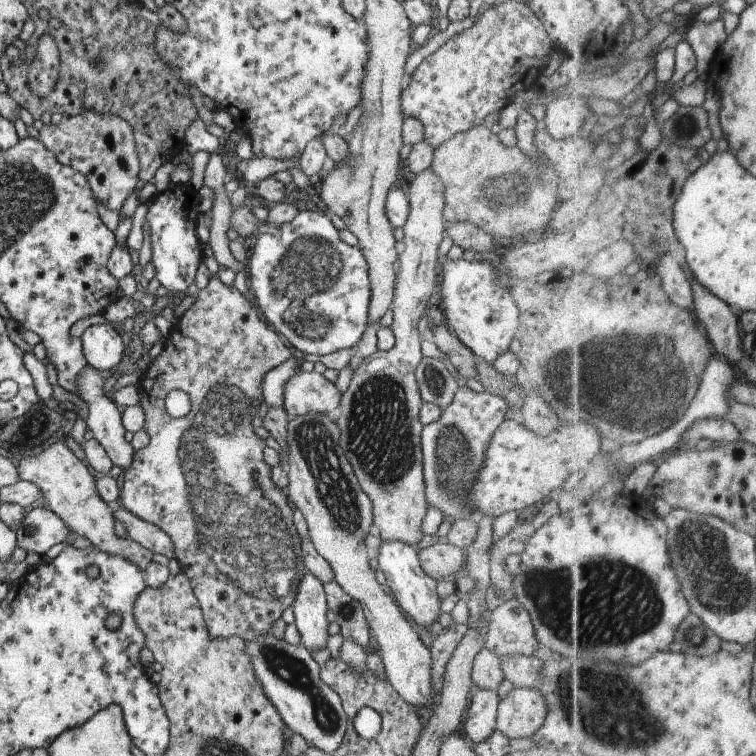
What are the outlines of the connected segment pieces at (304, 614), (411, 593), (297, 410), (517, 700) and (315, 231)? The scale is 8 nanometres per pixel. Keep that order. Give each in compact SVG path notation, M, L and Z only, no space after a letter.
M306 572L296 585L295 592L291 610L293 610L293 623L298 630L301 646L309 652L323 650L329 636L323 586L311 573Z
M381 540L377 555L373 555L374 568L378 576L389 592L393 596L395 604L399 607L405 616L413 623L415 628L421 626L426 630L434 632L438 627L438 619L441 613L439 608L440 600L435 593L436 581L429 578L419 564L417 554L414 548L393 540Z
M298 370L285 382L283 406L286 416L311 413L326 415L337 408L341 393L321 373Z
M512 687L498 699L495 729L509 740L531 738L542 726L546 712L545 700L537 690Z
M313 210L299 211L289 222L277 226L262 221L245 263L248 290L255 299L257 312L261 312L266 323L271 324L278 335L285 336L295 350L311 356L352 348L360 342L367 326L370 297L367 262L361 250L339 239L337 231L328 214Z

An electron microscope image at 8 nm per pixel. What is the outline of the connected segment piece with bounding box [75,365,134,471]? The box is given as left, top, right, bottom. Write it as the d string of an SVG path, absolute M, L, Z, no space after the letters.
M85 366L79 372L79 378L75 378L77 386L77 396L85 402L87 406L86 428L91 430L93 439L97 440L105 450L113 468L121 471L127 470L131 466L134 450L127 440L125 440L125 430L120 420L119 410L108 394L103 394L103 378L92 366Z

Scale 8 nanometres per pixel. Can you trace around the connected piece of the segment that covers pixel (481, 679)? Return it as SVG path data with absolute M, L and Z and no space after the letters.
M484 646L481 647L473 657L470 679L473 689L497 692L497 687L504 679L500 658Z

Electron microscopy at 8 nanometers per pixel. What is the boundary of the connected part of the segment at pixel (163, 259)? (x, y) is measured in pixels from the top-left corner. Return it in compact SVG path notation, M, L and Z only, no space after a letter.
M169 183L167 188L153 196L145 221L149 228L151 242L151 264L155 268L155 280L165 290L179 294L193 283L195 272L202 262L203 244L195 235L197 216L199 216L199 195L188 184Z

